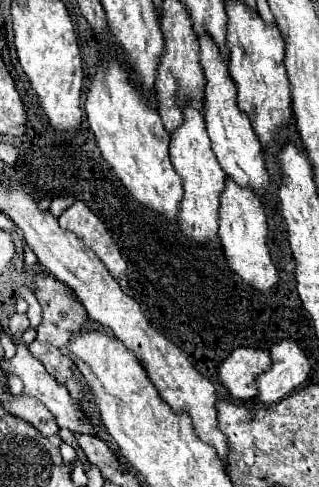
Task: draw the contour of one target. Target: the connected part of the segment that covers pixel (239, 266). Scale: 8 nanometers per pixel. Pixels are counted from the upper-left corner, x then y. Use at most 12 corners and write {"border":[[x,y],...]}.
{"border":[[225,177],[219,237],[233,273],[273,291],[265,207]]}

